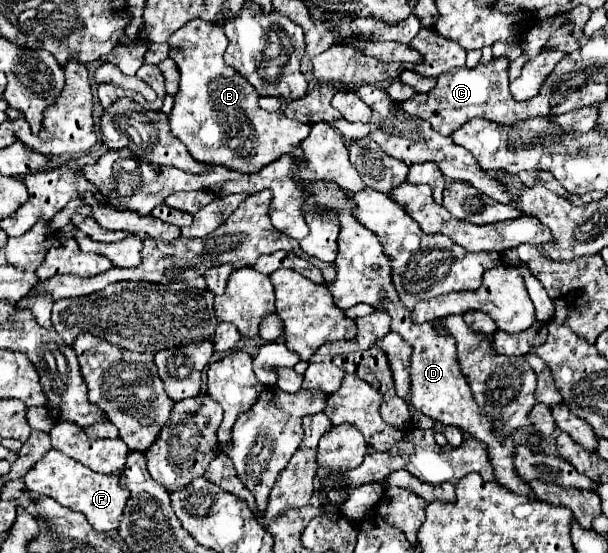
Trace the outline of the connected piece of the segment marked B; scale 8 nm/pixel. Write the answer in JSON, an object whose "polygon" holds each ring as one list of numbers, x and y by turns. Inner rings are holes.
{"polygon":[[195,19,174,32,168,45,169,58,177,62,181,72,169,126,195,160,255,174,283,154,303,158,301,142,309,136,311,126,287,118,283,110,265,112,259,108,259,92,223,60,227,36,222,27]]}

